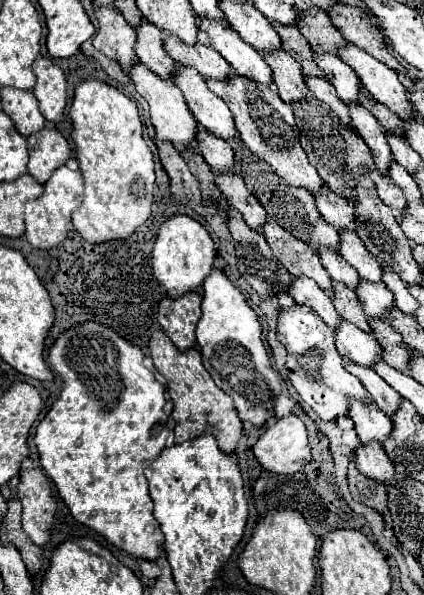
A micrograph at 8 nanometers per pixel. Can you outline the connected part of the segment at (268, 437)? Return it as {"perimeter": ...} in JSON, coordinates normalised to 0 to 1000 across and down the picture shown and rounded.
{"perimeter":[[[696,696],[649,703],[649,713],[630,713],[601,743],[597,763],[611,780],[639,793],[705,793],[733,773],[719,713]]]}

